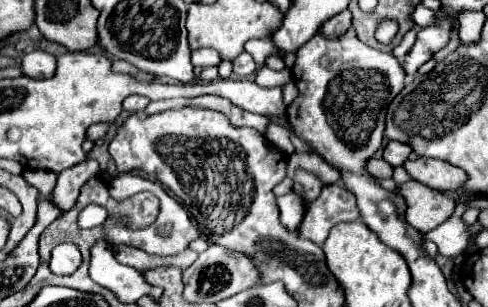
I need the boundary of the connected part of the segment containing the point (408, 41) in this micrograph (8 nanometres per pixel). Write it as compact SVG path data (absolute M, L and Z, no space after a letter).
M411 29L407 35L405 35L405 39L393 49L393 55L397 57L397 59L401 59L403 55L407 55L409 53L409 49L413 47L413 41L415 41L415 35L417 35L417 29Z

